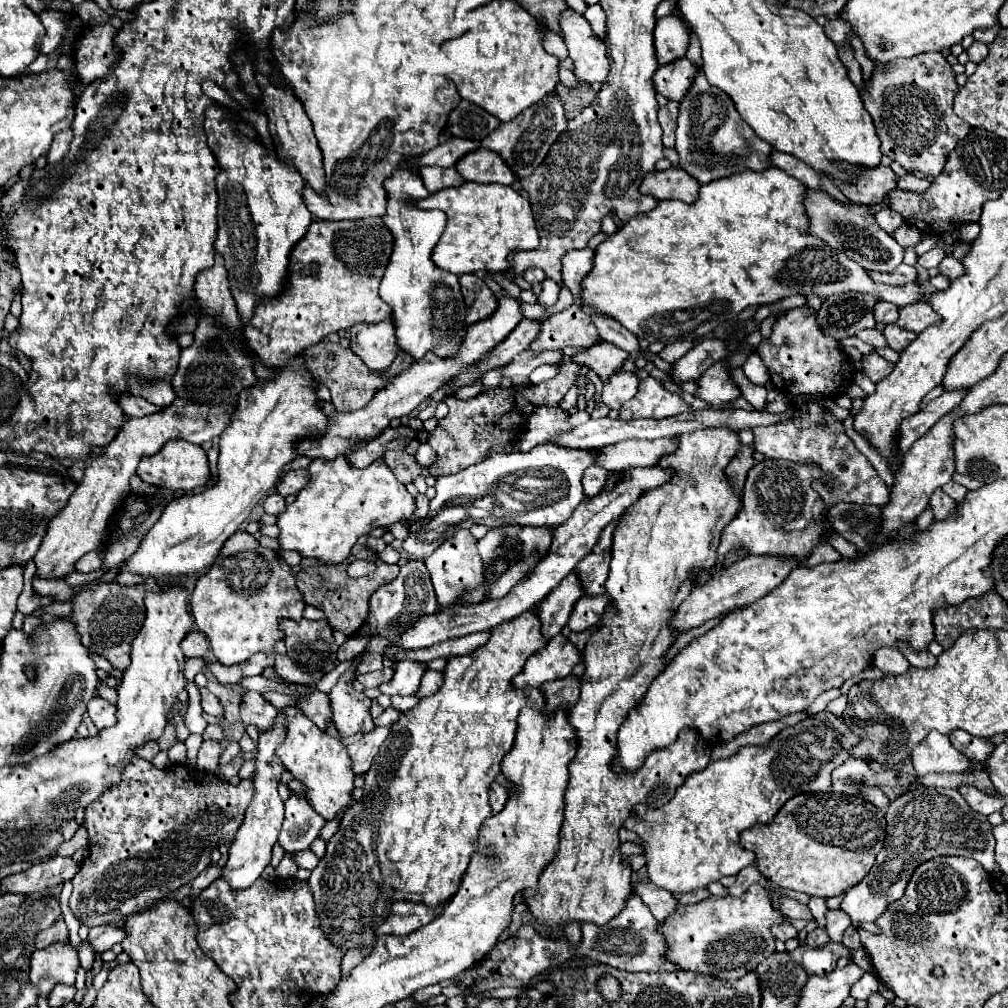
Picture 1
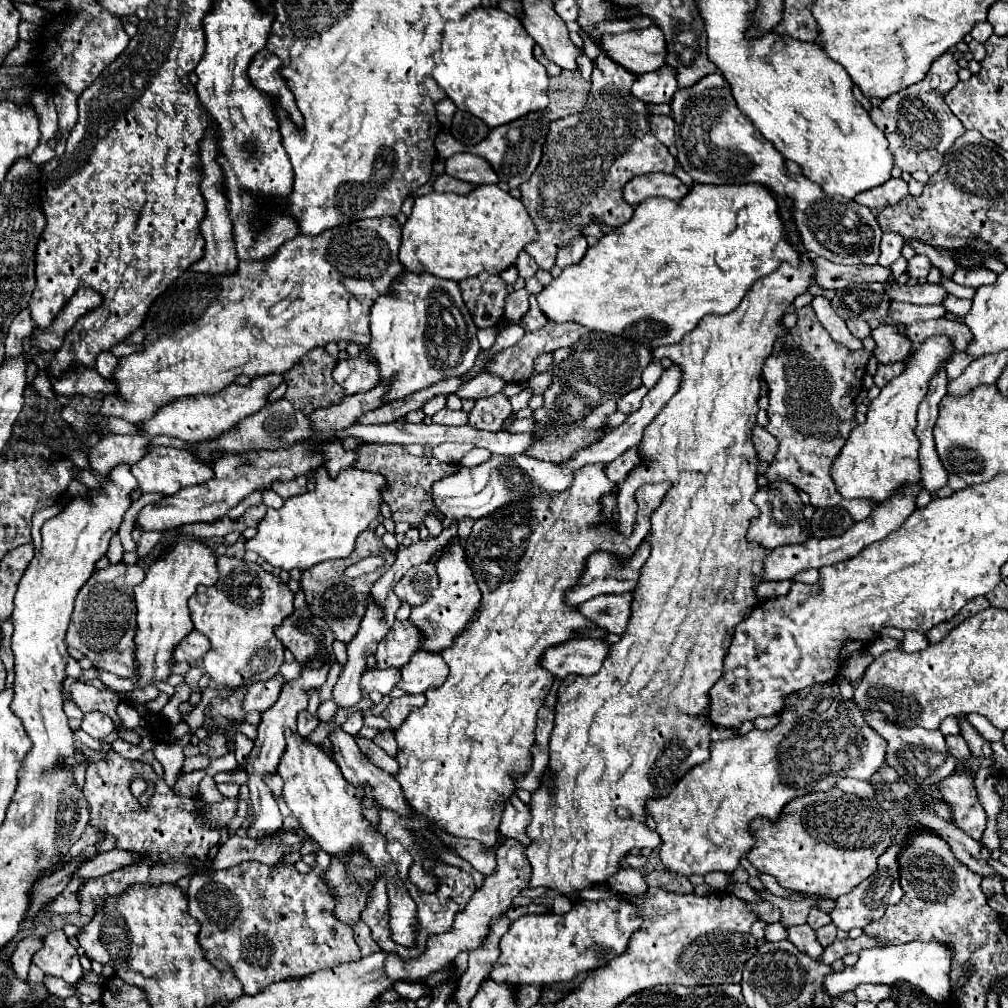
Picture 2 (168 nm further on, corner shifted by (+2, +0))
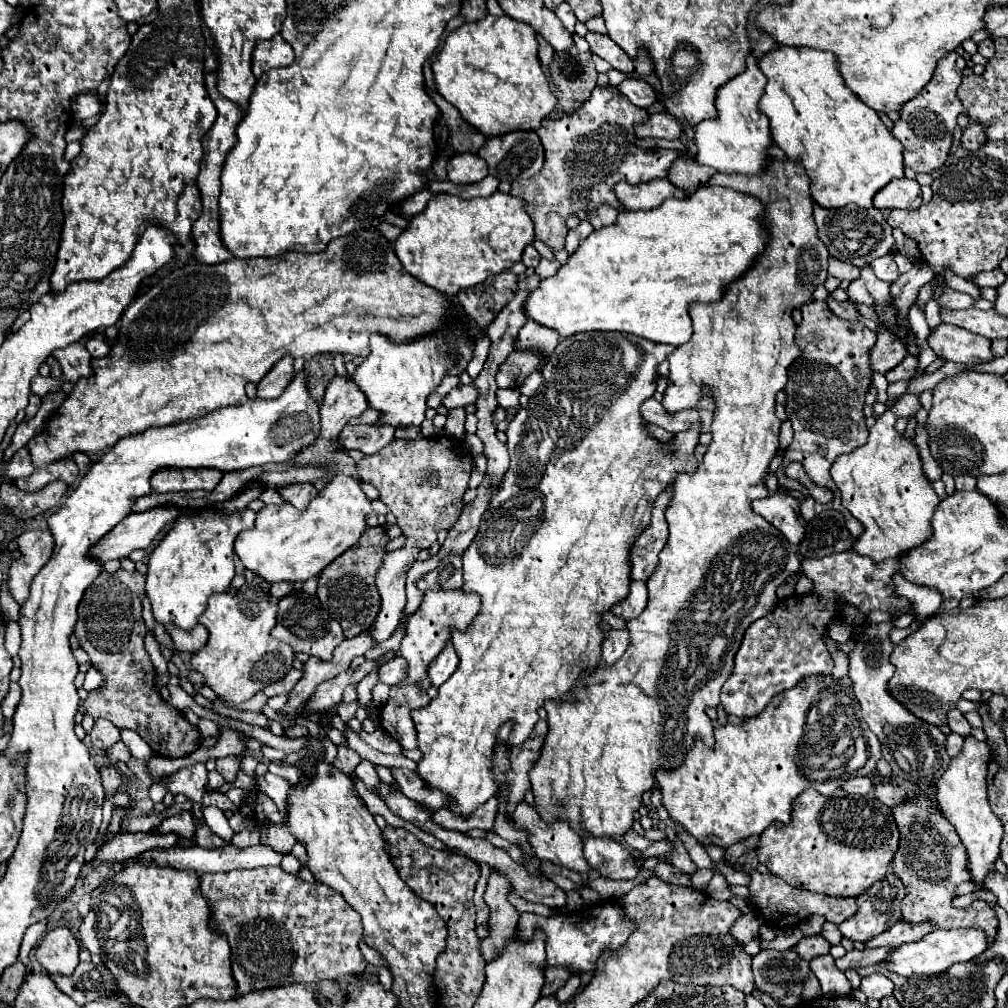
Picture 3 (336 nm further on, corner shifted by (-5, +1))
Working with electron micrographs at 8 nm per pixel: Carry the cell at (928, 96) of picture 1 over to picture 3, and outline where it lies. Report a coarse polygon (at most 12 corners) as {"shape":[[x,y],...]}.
{"shape":[[964,57],[938,61],[892,135],[914,173],[940,169],[964,111]]}

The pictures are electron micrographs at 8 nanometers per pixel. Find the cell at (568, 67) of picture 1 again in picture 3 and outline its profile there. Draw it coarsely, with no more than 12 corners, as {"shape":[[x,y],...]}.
{"shape":[[548,41],[540,43],[540,63],[548,67],[552,63],[554,49],[548,45]]}

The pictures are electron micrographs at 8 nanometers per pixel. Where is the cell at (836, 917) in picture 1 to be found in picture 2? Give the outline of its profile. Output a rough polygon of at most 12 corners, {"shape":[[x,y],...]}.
{"shape":[[833,924],[819,928],[817,942],[827,948],[837,934]]}

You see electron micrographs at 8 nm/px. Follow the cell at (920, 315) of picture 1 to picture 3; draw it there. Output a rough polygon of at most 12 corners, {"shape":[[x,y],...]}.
{"shape":[[940,323],[928,345],[948,361],[994,359],[990,339]]}

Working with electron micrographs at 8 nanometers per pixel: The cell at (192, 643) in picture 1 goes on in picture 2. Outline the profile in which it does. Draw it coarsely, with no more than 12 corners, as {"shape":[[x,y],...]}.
{"shape":[[193,630],[177,644],[173,658],[195,664],[209,650],[209,640]]}

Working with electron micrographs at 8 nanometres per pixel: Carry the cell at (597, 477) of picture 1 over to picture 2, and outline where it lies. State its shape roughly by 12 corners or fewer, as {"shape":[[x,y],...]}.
{"shape":[[631,448],[607,464],[605,474],[621,484],[639,466],[639,448]]}

